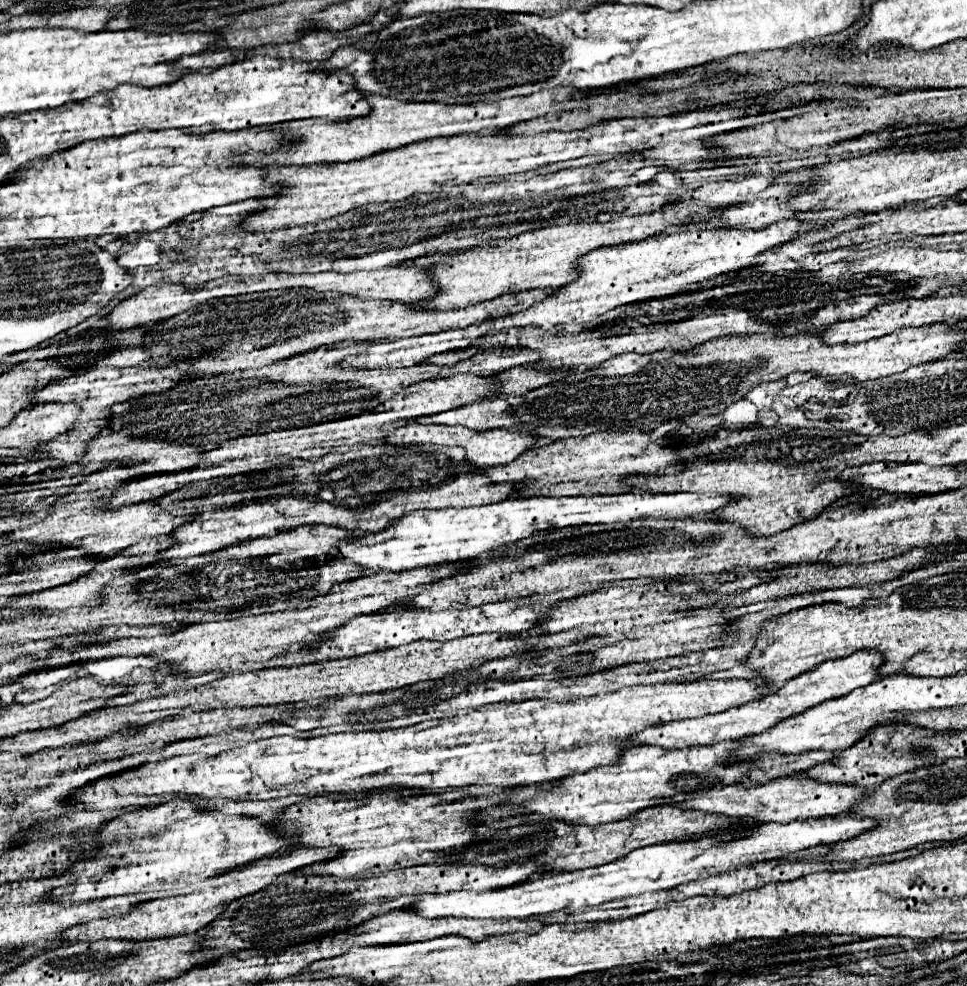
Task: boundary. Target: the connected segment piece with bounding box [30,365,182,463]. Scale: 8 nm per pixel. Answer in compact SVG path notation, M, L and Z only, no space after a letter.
M104 367L104 369L92 369L88 373L82 375L72 375L72 381L52 381L48 383L44 389L38 389L34 393L30 393L30 397L34 397L34 403L76 403L80 407L80 415L74 423L74 427L70 431L60 433L56 439L40 443L36 447L36 455L40 457L50 457L50 459L60 459L66 463L76 463L84 451L86 451L86 443L98 435L106 423L108 417L112 415L110 407L114 403L120 401L128 401L140 395L148 395L148 393L158 393L158 391L166 391L170 387L174 387L176 383L180 383L180 373L174 369L158 369L158 367L126 367L126 369L112 369L112 367Z

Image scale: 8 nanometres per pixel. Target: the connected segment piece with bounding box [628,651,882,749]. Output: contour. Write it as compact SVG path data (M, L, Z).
M856 651L848 657L830 659L830 661L824 661L798 677L788 679L774 693L764 695L762 699L754 699L746 705L736 705L736 707L730 707L728 711L704 715L698 719L682 719L682 721L670 721L670 723L648 727L648 729L628 737L628 747L654 745L654 747L664 747L664 749L686 749L686 747L696 747L696 745L714 745L714 743L728 741L728 739L740 739L744 735L754 735L754 733L766 731L768 727L772 727L772 723L786 719L788 715L796 715L808 707L814 707L814 705L826 701L826 699L842 697L856 687L864 687L864 685L872 683L878 677L876 667L880 663L882 663L882 657L876 651Z

